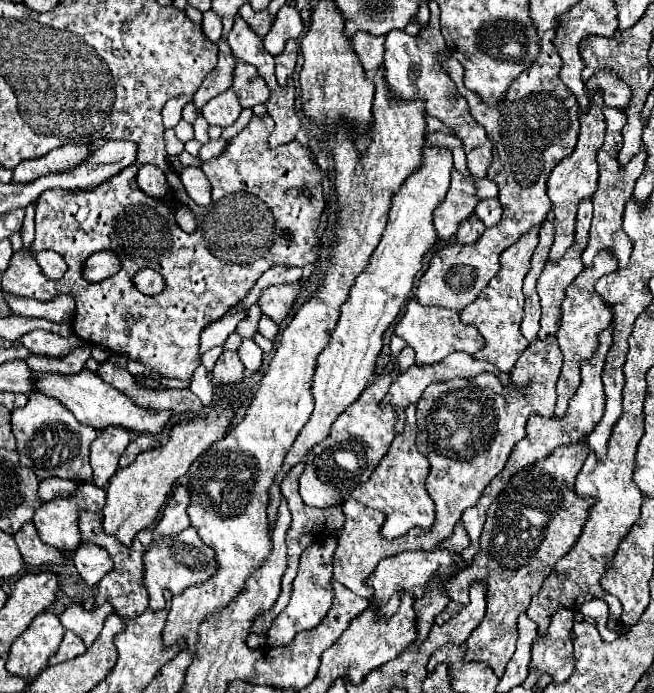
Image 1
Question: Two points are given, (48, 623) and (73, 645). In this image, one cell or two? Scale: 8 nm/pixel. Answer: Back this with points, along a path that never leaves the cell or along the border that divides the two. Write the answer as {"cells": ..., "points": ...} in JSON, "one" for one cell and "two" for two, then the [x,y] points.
{"cells":"two","points":[[48,666],[49,659],[53,655],[55,655],[57,649],[59,649],[66,630]]}

